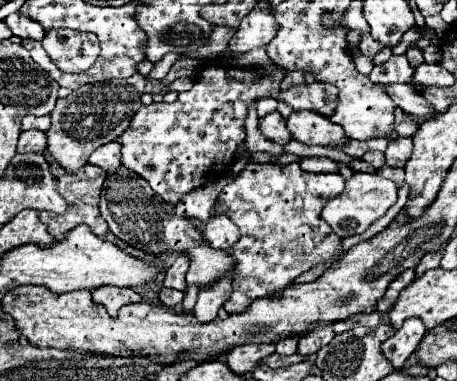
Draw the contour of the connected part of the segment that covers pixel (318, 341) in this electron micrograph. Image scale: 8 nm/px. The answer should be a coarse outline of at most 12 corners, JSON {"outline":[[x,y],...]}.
{"outline":[[328,323],[320,331],[300,337],[298,353],[316,355],[332,339],[334,331]]}

